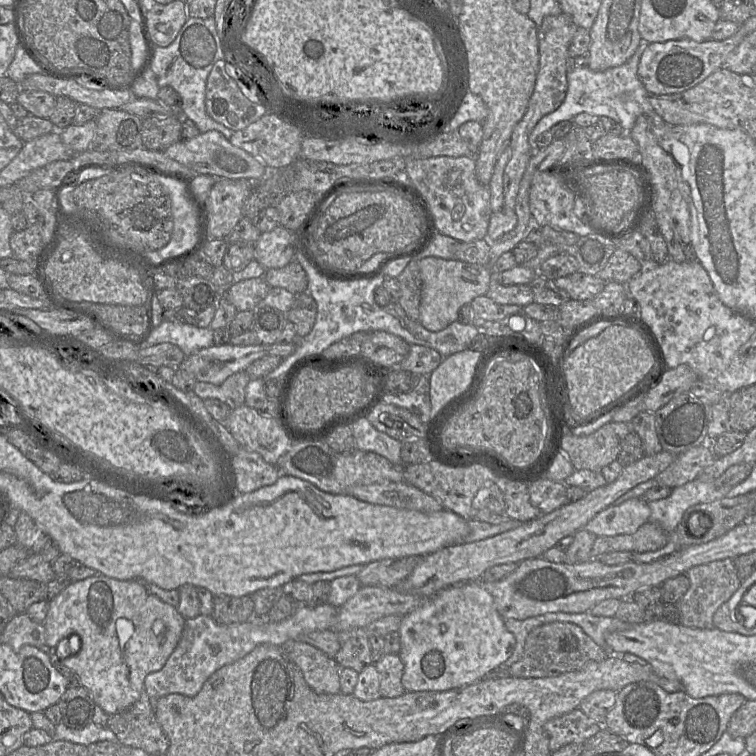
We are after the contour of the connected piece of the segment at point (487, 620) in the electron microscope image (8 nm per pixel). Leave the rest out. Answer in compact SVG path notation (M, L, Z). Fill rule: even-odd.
M479 581L465 582L450 586L435 596L425 600L421 606L404 616L399 632L401 642L399 654L404 663L402 684L407 692L447 691L481 681L487 673L493 671L502 663L506 662L512 656L516 646L515 636L505 627L504 619L500 616L497 609L495 608L492 595L481 587Z

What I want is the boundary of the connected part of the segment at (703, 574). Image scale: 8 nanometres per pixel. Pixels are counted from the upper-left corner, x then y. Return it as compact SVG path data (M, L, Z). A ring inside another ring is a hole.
M727 558L692 567L686 572L690 586L676 603L680 610L680 624L690 628L712 629L716 610L738 590L741 581L734 560Z

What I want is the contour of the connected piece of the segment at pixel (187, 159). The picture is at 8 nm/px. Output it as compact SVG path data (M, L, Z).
M217 131L200 133L196 137L187 140L182 139L168 146L163 152L197 174L211 175L215 178L247 179L252 182L258 182L269 172L269 169L261 160L234 146Z

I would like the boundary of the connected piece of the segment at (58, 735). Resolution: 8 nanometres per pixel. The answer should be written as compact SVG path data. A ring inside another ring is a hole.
M97 704L94 707L93 722L90 722L83 729L71 729L60 722L55 725L53 740L65 740L76 744L88 746L99 741L117 742L116 735L107 727L109 715L105 713Z

